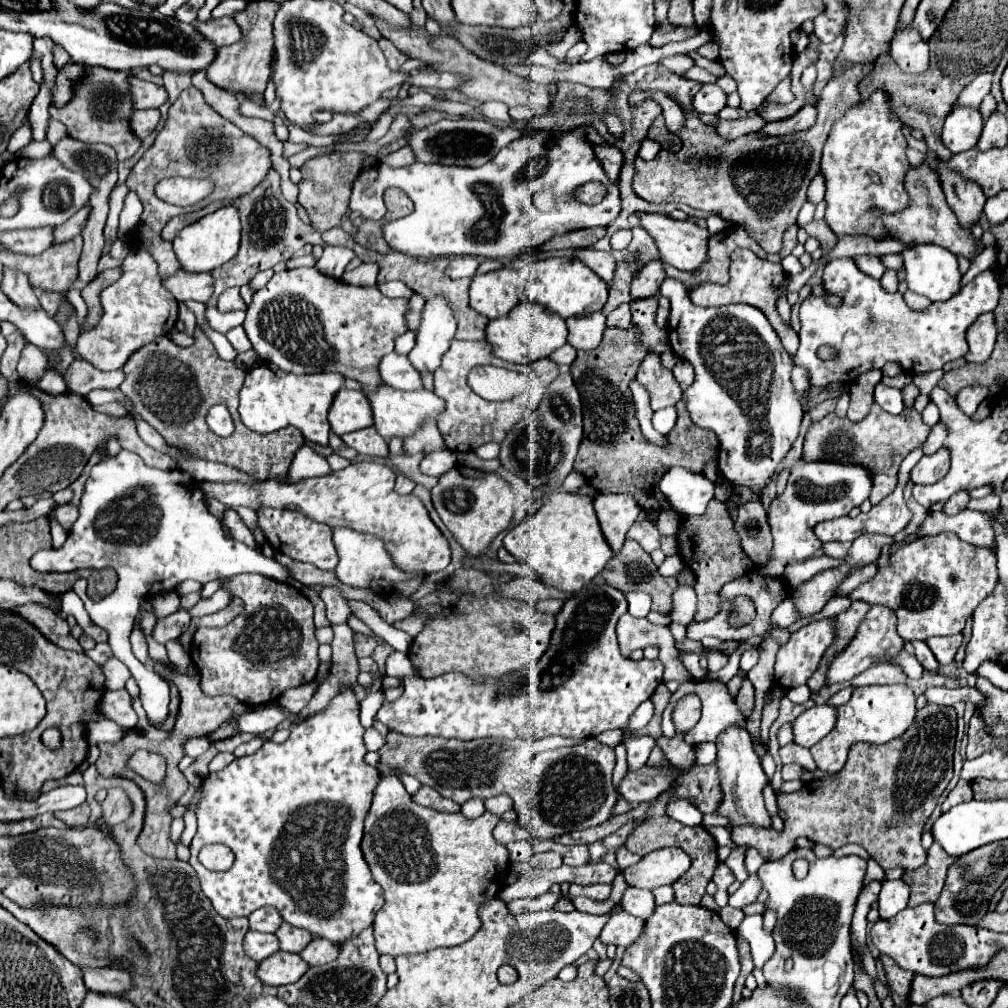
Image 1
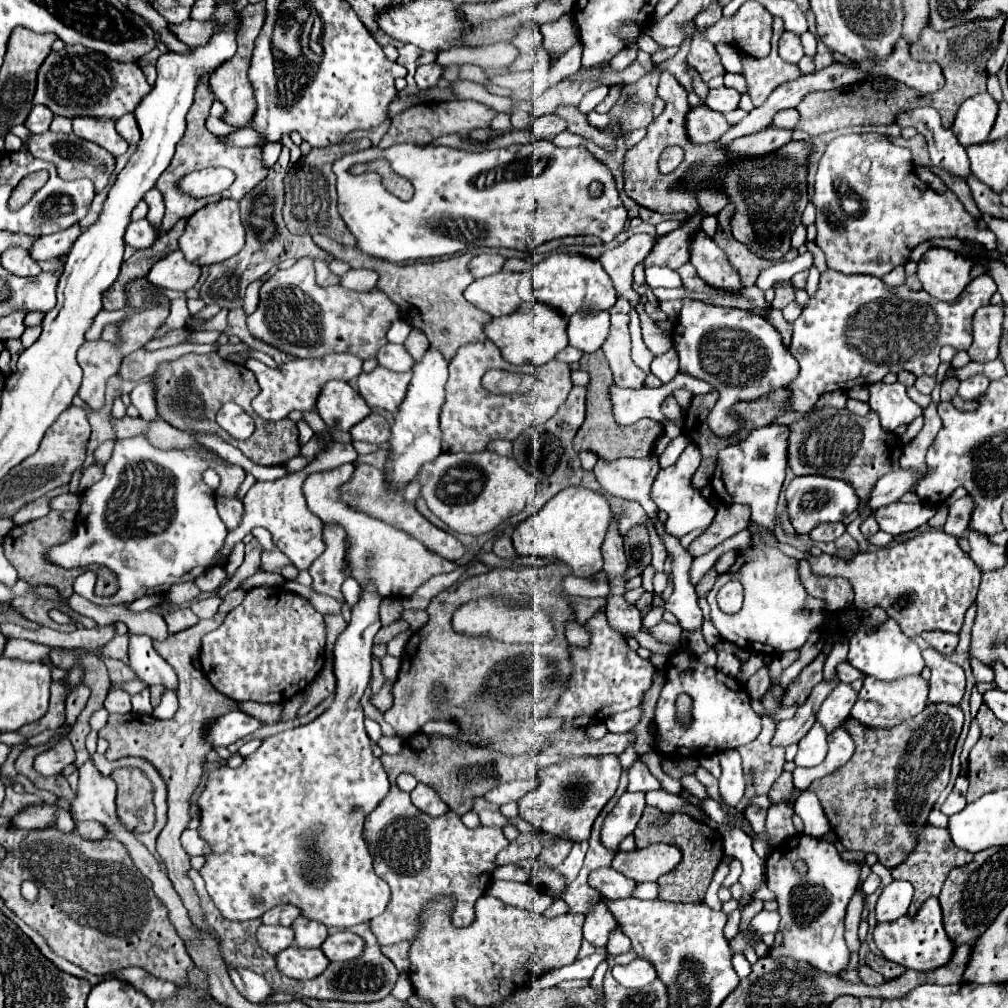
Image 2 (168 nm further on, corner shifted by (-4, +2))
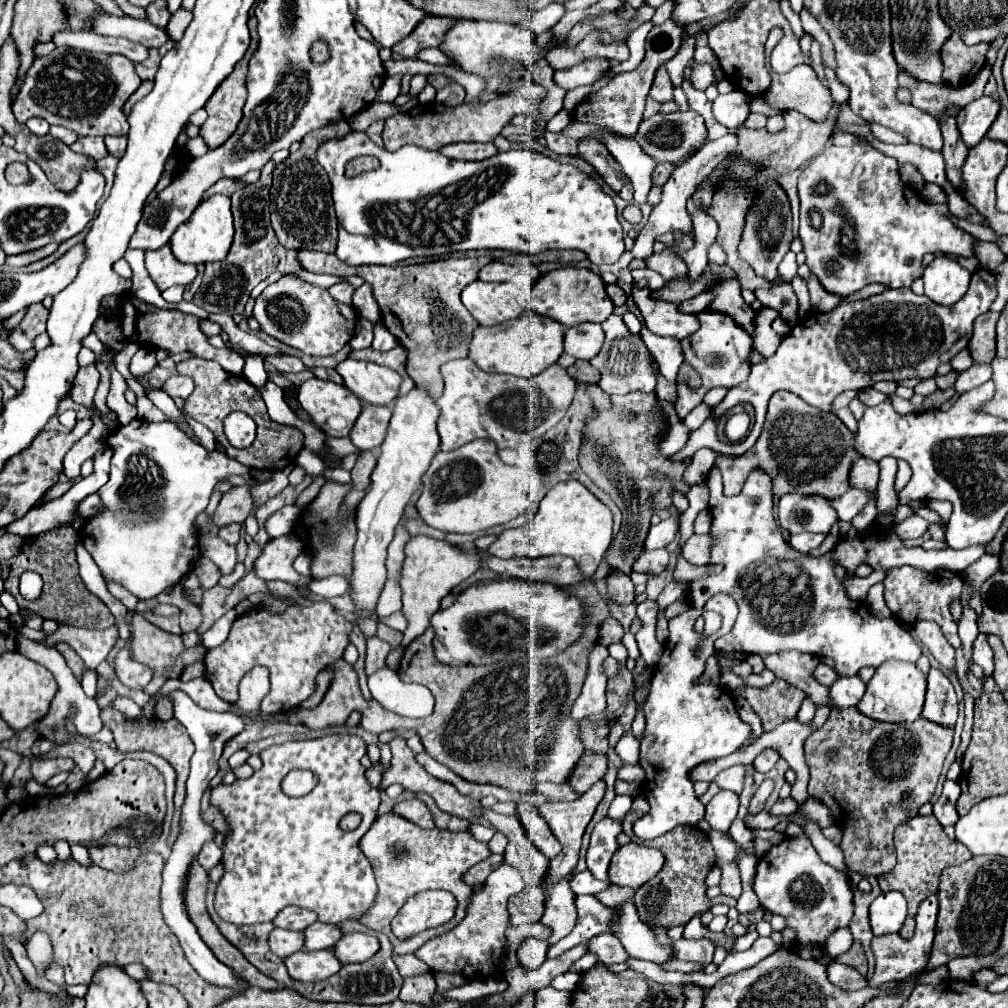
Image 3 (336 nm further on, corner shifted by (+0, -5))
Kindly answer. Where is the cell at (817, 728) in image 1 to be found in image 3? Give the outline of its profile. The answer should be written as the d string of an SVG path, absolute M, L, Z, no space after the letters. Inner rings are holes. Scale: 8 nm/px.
M858 675L854 677L840 677L840 681L836 681L836 685L830 687L830 707L832 709L848 709L854 707L862 695L866 691L866 685L858 679Z

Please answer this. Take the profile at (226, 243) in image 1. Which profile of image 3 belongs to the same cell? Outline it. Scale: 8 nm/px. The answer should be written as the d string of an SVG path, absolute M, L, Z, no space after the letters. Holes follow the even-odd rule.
M224 195L210 197L208 201L200 203L196 211L190 215L188 221L184 221L174 235L170 237L170 249L182 263L192 265L206 265L214 261L222 261L232 245L234 239L234 227L232 227L232 213L230 213L230 199Z

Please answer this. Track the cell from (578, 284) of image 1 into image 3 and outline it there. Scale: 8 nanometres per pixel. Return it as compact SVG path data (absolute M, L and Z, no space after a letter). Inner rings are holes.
M584 267L554 269L546 275L540 275L540 279L534 283L534 289L532 289L532 311L546 315L554 321L560 321L566 327L572 327L584 321L602 323L610 317L612 309L614 309L614 303L610 301L606 293L606 285L600 279L600 275Z

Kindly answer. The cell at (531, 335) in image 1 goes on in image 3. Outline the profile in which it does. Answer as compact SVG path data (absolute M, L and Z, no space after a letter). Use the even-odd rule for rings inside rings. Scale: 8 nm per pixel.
M530 313L520 315L504 325L478 327L470 341L470 357L476 365L490 373L506 373L516 377L534 377L548 365L556 363L564 351L564 335L569 328L548 317Z

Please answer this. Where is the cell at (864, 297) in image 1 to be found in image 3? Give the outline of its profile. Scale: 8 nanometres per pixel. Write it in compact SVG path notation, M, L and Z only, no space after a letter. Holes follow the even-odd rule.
M978 269L972 275L968 293L952 307L942 307L930 301L924 295L914 295L912 289L888 289L880 295L846 301L840 297L840 303L828 313L810 313L800 321L786 337L782 337L780 347L764 363L752 365L752 373L744 385L738 385L728 391L724 401L716 405L716 413L726 413L726 409L738 403L752 403L756 409L756 423L744 441L730 445L718 439L716 421L712 415L690 433L684 449L670 455L670 459L692 457L702 447L712 447L720 453L742 455L762 433L766 421L768 401L776 391L796 393L800 399L830 411L830 405L836 395L846 389L866 389L878 381L902 381L908 377L928 379L936 375L940 363L948 363L954 355L968 347L972 337L972 323L978 315L986 313L996 299L996 281L994 275L986 269Z

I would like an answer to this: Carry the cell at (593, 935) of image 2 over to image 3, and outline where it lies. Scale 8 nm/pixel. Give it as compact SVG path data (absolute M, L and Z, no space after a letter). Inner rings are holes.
M596 935L588 941L588 951L598 957L600 963L624 963L628 953L624 951L616 935Z

